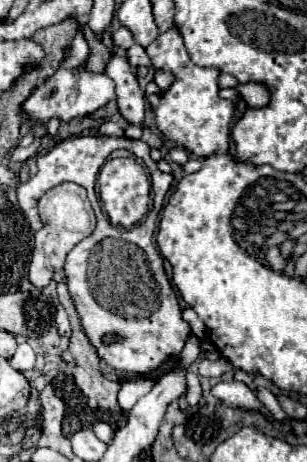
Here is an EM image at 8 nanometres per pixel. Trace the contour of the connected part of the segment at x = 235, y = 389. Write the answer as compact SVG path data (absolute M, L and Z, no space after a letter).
M220 382L220 384L216 384L216 386L212 388L212 394L214 394L218 400L222 400L224 404L228 404L228 406L246 408L246 410L258 408L258 410L262 410L262 412L270 418L268 410L260 404L260 400L252 394L252 390L250 390L244 382Z

